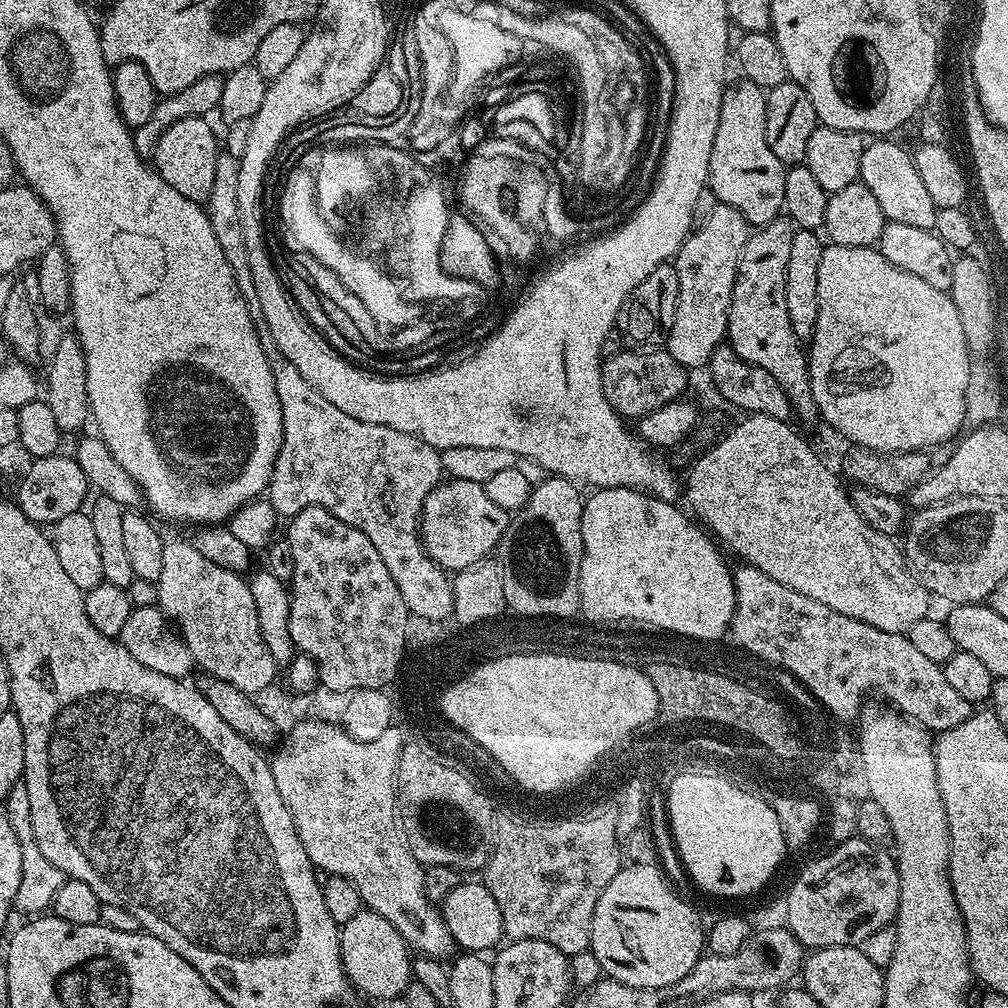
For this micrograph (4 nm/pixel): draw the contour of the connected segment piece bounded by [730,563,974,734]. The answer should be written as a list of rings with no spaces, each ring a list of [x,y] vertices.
[[[741,563],[739,567],[732,573],[736,609],[732,615],[730,636],[736,639],[733,640],[735,647],[749,652],[763,663],[794,674],[794,678],[798,678],[798,682],[806,686],[806,690],[833,721],[855,721],[862,711],[860,696],[868,696],[871,692],[878,692],[881,701],[887,702],[897,712],[932,734],[962,726],[962,722],[972,716],[974,706],[966,702],[966,698],[961,698],[950,687],[950,682],[946,682],[943,667],[924,657],[910,643],[905,633],[866,626],[866,622],[846,618],[846,614],[838,614],[838,610],[830,610],[830,606],[822,606],[822,602],[806,598],[806,594],[798,594],[798,590],[790,590],[790,586],[782,586],[782,582],[774,582],[770,574],[762,574],[762,570],[754,566]]]

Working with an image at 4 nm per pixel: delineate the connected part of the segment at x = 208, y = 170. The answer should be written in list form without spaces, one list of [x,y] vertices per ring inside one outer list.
[[[202,116],[182,118],[158,138],[154,153],[154,167],[157,174],[170,182],[178,194],[191,200],[207,201],[210,186],[214,186],[214,162],[218,155],[216,136],[212,133],[209,121]]]

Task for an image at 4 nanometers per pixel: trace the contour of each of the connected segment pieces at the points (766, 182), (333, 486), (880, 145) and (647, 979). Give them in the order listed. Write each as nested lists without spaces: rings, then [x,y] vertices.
[[[736,78],[736,81],[729,83],[724,90],[722,98],[722,110],[718,114],[718,134],[714,134],[714,150],[710,150],[710,170],[708,171],[707,187],[711,188],[719,203],[726,206],[734,206],[734,210],[738,210],[738,214],[742,214],[742,218],[746,218],[749,225],[759,226],[761,224],[769,224],[771,220],[775,220],[784,210],[784,191],[786,190],[786,165],[784,165],[774,150],[770,150],[770,142],[766,142],[766,102],[768,97],[765,89],[760,88],[754,82],[743,78]]]
[[[273,359],[272,373],[274,390],[278,390],[278,402],[282,408],[282,444],[274,462],[266,498],[274,506],[277,517],[291,518],[298,514],[298,510],[306,510],[306,506],[322,506],[330,510],[334,518],[342,518],[342,522],[362,530],[362,534],[374,542],[374,550],[378,550],[382,562],[386,562],[390,578],[394,578],[408,604],[430,618],[430,574],[438,574],[440,568],[426,554],[424,542],[420,539],[420,517],[430,490],[434,490],[442,480],[440,452],[416,436],[402,434],[402,430],[350,418],[350,414],[322,398],[322,394],[318,394],[318,390],[314,390],[314,386],[310,386],[310,382],[306,382],[288,360]]]
[[[876,138],[867,145],[862,154],[859,183],[865,184],[874,194],[878,206],[882,206],[885,221],[903,222],[905,226],[934,229],[936,207],[930,202],[930,193],[922,182],[912,161],[912,152],[895,144],[892,138]]]
[[[629,863],[627,866],[621,867],[620,872],[614,874],[614,878],[610,878],[610,886],[606,886],[606,890],[602,890],[602,894],[598,898],[598,906],[594,906],[590,951],[594,954],[594,958],[598,958],[600,971],[607,979],[626,982],[626,986],[646,986],[647,988],[670,986],[670,982],[678,982],[678,978],[683,978],[692,969],[694,962],[698,962],[698,958],[705,955],[706,952],[706,924],[700,921],[699,914],[664,881],[663,874],[657,868],[655,863]]]

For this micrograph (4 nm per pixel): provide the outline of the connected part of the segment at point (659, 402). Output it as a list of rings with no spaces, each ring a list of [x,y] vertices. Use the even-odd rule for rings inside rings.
[[[622,350],[617,356],[607,357],[600,366],[606,402],[622,418],[639,418],[658,410],[658,406],[666,406],[666,402],[681,399],[687,393],[688,376],[689,369],[674,362],[666,350]]]

